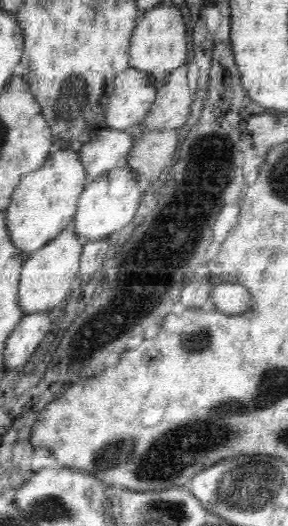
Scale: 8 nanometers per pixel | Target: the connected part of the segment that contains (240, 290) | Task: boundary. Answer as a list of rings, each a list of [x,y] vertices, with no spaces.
[[[220,282],[210,292],[214,309],[228,315],[238,315],[249,311],[252,295],[248,288],[236,282]]]

